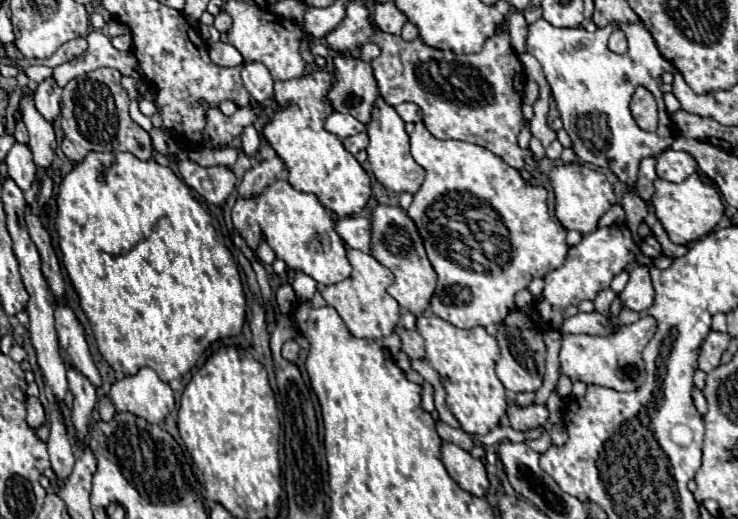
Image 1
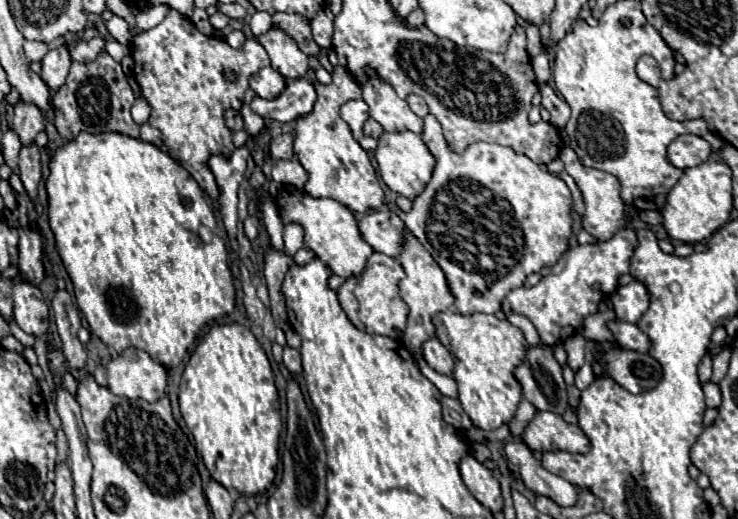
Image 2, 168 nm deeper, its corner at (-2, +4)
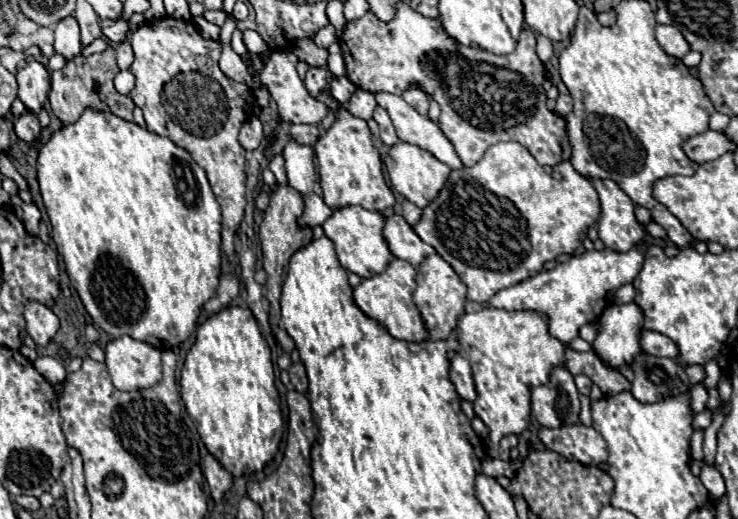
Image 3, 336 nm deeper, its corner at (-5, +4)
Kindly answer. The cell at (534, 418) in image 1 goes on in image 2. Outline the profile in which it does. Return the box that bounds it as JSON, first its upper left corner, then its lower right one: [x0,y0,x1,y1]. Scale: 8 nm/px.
[522,412,590,454]

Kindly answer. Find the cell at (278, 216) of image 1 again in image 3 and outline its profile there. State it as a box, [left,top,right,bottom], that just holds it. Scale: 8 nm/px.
[321,206,393,278]

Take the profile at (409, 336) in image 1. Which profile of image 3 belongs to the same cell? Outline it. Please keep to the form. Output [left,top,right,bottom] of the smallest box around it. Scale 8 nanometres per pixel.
[449,354,475,402]

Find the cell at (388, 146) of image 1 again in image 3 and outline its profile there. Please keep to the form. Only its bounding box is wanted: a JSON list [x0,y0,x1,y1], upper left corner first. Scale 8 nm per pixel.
[385,142,451,208]

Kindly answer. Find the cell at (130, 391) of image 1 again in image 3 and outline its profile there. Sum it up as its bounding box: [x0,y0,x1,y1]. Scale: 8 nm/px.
[105,336,161,390]

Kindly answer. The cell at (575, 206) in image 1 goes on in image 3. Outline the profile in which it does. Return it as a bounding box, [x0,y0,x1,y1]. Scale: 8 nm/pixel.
[589,178,643,252]

